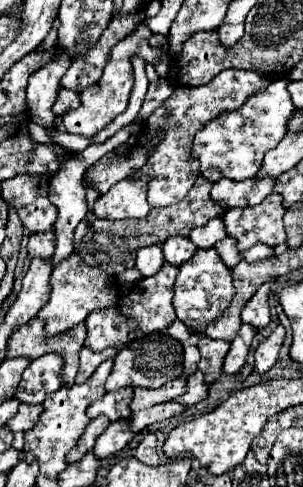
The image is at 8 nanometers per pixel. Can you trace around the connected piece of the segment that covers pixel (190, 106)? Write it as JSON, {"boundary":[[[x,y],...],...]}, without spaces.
{"boundary":[[[223,70],[217,74],[209,84],[197,86],[197,88],[175,88],[169,102],[161,104],[153,116],[145,124],[149,128],[157,128],[161,132],[161,140],[157,142],[157,148],[149,152],[149,164],[141,168],[141,172],[133,172],[129,180],[139,180],[141,176],[149,176],[147,184],[147,200],[151,206],[171,206],[177,204],[187,196],[195,180],[199,178],[199,164],[191,156],[193,150],[193,136],[201,126],[205,126],[209,120],[217,118],[225,110],[239,108],[251,94],[255,94],[259,88],[267,86],[269,78],[251,72],[251,70]]]}

